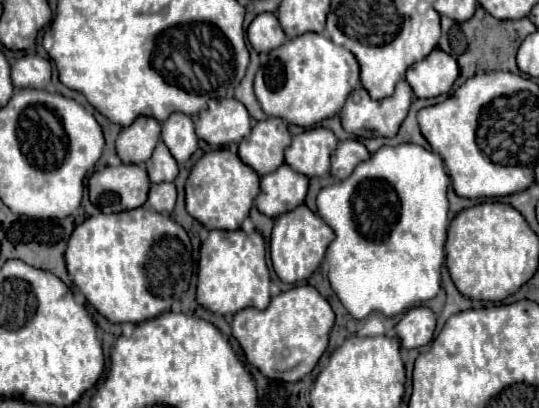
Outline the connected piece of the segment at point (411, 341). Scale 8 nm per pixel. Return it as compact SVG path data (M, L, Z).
M417 306L413 310L409 310L399 324L395 326L395 336L401 342L401 348L411 350L411 348L419 348L425 346L433 340L433 332L435 332L435 314L431 308L425 306Z

